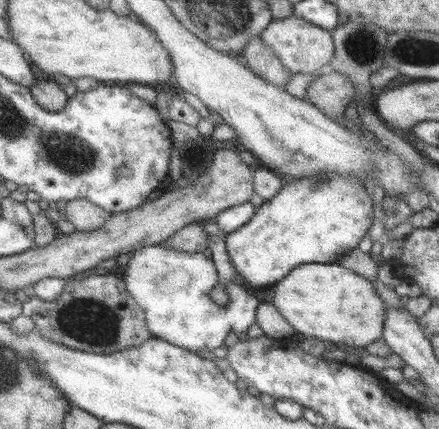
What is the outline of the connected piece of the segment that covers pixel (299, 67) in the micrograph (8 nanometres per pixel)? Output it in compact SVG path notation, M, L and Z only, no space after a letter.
M293 16L273 20L265 30L262 30L259 38L293 74L316 73L321 68L328 68L328 63L334 57L334 42L331 32Z

